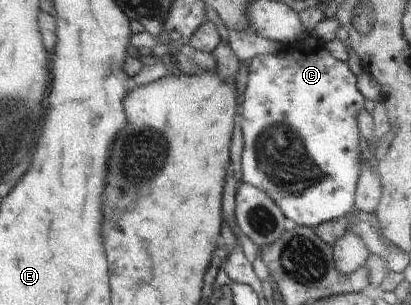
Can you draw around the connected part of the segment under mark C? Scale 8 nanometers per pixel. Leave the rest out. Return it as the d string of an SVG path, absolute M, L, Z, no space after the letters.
M322 40L319 41L318 50L314 50L314 46L310 46L310 50L306 50L300 43L297 45L289 43L285 53L256 55L248 66L248 82L246 82L246 89L244 90L242 118L240 119L244 139L242 182L263 190L278 205L282 214L292 221L293 225L310 228L325 222L337 221L342 217L349 217L350 213L358 214L359 212L356 208L356 190L361 176L360 158L366 158L366 154L362 154L362 146L359 145L361 133L357 120L358 112L366 110L366 106L370 106L370 98L366 98L366 94L362 94L362 86L358 86L358 70L354 70L354 66L350 66L350 62L344 62L342 58L338 58L338 54L331 54L325 47L326 43Z

